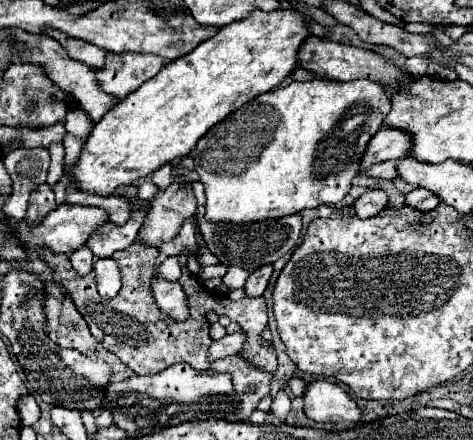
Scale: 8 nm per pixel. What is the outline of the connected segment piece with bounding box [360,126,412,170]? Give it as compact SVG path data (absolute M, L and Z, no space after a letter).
M382 126L374 138L370 140L360 168L368 168L370 164L378 164L384 160L398 160L404 158L404 154L410 154L410 134L402 132L398 128Z

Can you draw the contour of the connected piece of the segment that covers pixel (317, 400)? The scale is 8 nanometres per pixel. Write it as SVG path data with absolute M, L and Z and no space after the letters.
M326 380L308 384L304 392L304 412L314 422L356 424L362 418L358 404L338 386Z

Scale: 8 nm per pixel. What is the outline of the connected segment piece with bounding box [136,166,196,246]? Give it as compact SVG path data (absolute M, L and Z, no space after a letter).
M176 166L176 170L178 178L152 200L152 206L138 232L138 244L160 246L172 240L178 234L180 224L196 214L196 198L192 190L184 186L188 180L180 178L182 168Z

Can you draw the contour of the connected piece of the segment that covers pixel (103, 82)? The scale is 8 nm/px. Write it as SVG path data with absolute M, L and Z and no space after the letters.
M108 54L104 68L96 70L96 74L102 90L122 100L146 80L150 80L162 66L164 58L154 54Z

